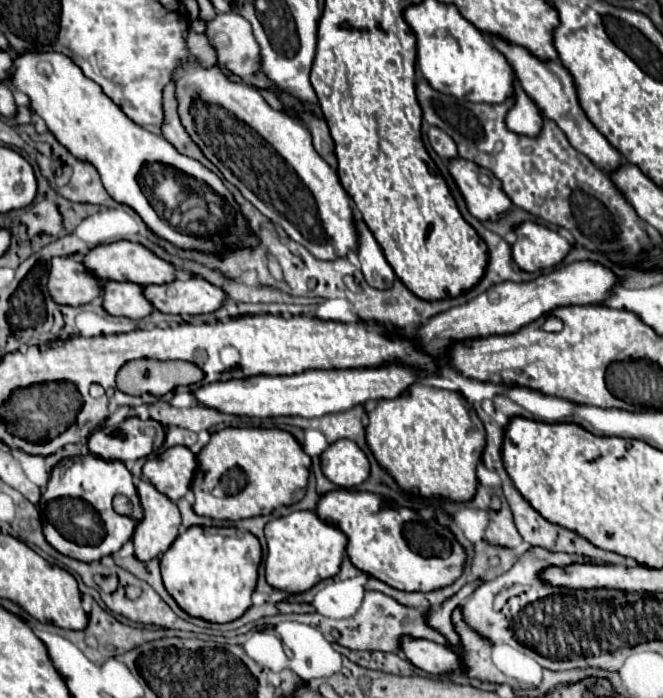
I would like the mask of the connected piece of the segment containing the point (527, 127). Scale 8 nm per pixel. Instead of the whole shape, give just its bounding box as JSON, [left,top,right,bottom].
[506,91,544,137]

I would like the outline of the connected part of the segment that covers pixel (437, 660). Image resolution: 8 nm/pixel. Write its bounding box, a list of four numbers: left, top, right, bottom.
[400,635,462,675]

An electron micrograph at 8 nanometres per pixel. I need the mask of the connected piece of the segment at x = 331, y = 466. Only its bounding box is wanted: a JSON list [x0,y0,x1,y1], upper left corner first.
[322,439,370,487]

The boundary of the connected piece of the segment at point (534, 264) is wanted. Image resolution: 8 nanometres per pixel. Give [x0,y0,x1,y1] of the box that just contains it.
[512,221,570,273]

